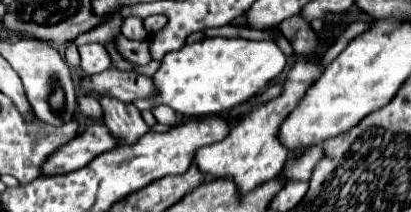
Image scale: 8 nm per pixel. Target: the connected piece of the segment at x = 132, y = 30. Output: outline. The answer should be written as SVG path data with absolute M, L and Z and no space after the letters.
M125 18L123 26L121 26L121 34L129 40L147 40L147 30L143 28L143 20L141 18Z

